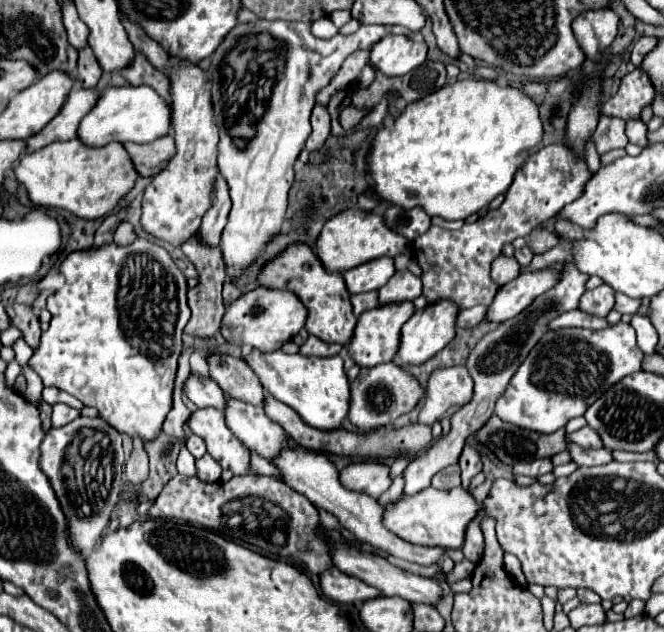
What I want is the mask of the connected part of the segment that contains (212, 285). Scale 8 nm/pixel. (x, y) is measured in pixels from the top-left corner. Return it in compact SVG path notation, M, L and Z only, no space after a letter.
M193 236L193 240L189 240L189 244L181 246L183 254L191 260L191 264L195 266L195 270L199 274L199 284L187 292L187 300L189 300L189 308L191 308L191 320L189 320L187 328L185 328L185 332L211 338L219 330L221 318L225 314L223 298L221 298L221 286L223 286L223 282L227 278L225 276L225 262L221 260L221 250L219 248L217 248L217 252L209 252L209 248L201 248L201 244L197 244L195 240L197 238Z

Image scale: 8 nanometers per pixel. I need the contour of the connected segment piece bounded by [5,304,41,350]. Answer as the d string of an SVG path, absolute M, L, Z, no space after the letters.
M11 304L5 308L9 320L13 326L17 326L23 332L25 342L37 350L39 348L39 338L41 338L41 328L39 328L39 318L33 314L29 306L23 304Z

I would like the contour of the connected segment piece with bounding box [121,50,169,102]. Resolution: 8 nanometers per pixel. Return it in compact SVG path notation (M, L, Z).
M135 50L131 64L121 68L121 76L131 86L141 86L141 84L151 86L157 94L165 96L165 100L169 102L169 80L165 80L165 74L161 74L157 68L153 68L153 64L141 52Z

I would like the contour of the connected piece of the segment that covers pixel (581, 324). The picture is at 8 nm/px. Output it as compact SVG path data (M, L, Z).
M581 310L565 312L549 322L549 330L557 330L557 328L605 328L605 326L607 326L607 320L601 320L597 316L589 316Z

